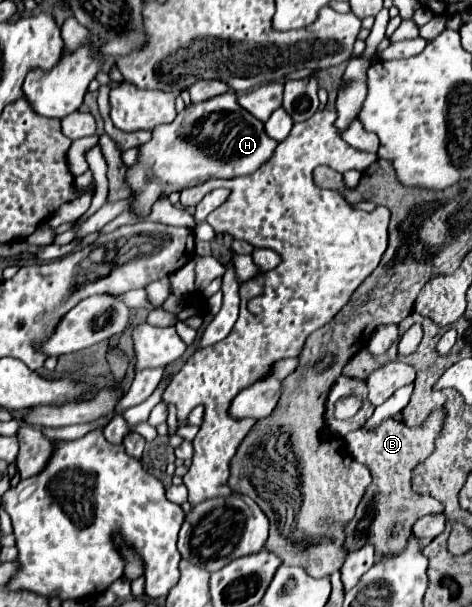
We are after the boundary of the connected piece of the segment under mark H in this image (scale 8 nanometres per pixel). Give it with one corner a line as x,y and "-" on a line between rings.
228,90
220,96
214,96
206,102
200,104
188,104
170,124
162,124
156,126
152,132
150,142
146,142
140,148
140,158
138,162
128,170
128,182
132,188
132,194
136,196
136,204
134,210
140,214
148,214
150,206
158,200
160,194
170,194
174,190
184,190
188,186
196,186
202,184
210,178
236,178
236,176
248,176
252,172
256,172
262,164
266,164
274,150
276,150
278,142
274,142
266,130
264,124
254,118
248,110
242,110
242,106
238,106
236,100
236,92

